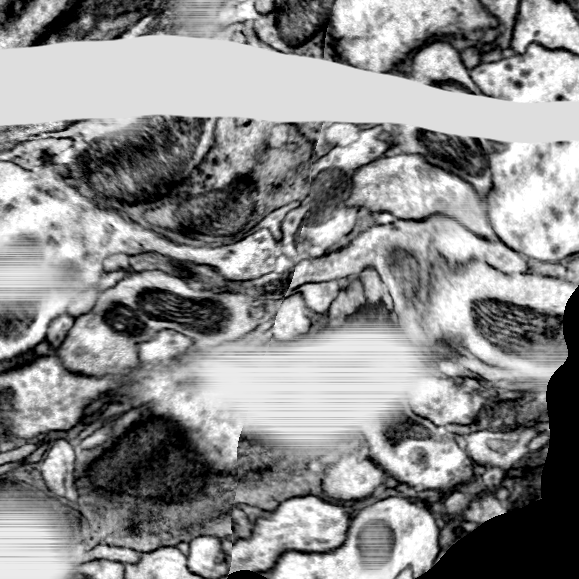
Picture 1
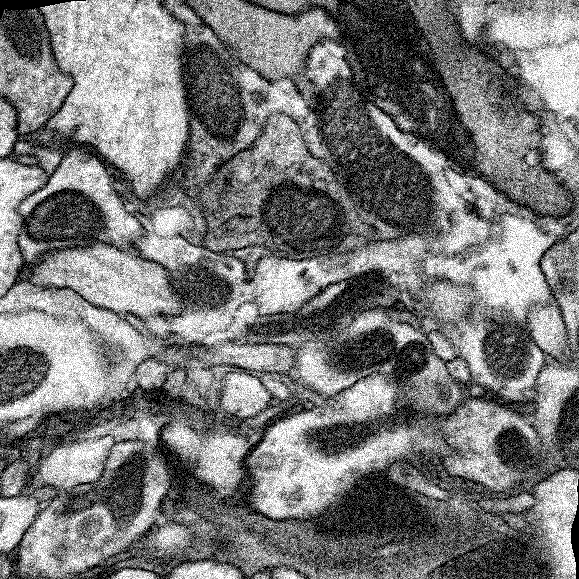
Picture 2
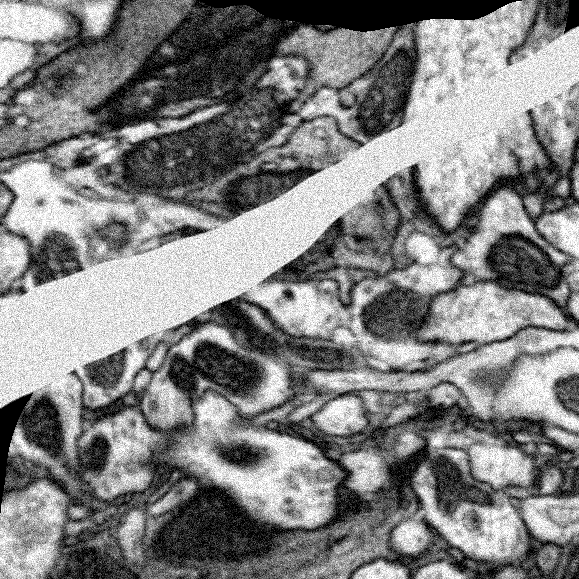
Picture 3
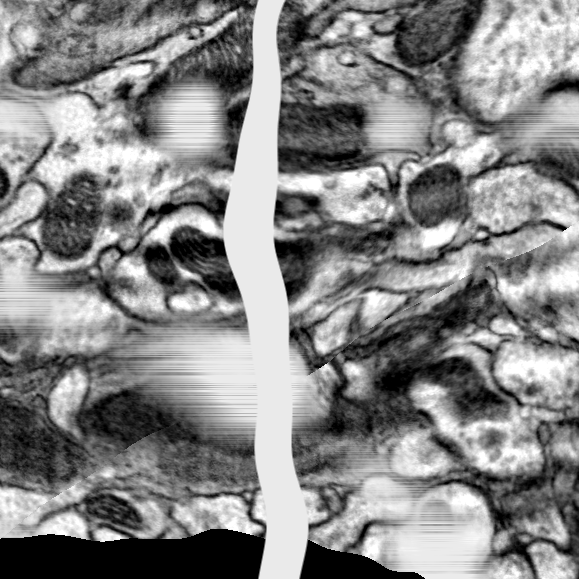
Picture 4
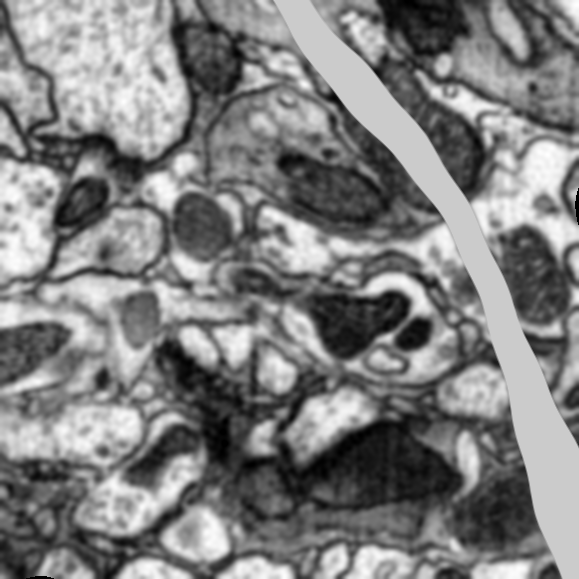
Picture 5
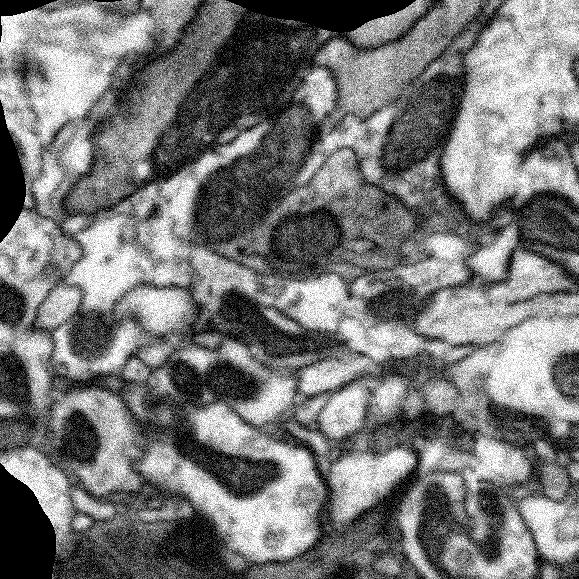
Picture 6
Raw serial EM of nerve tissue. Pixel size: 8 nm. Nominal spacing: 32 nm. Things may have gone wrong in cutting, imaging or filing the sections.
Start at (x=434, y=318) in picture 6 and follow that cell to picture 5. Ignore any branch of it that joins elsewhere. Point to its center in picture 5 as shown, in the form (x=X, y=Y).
(x=130, y=240)

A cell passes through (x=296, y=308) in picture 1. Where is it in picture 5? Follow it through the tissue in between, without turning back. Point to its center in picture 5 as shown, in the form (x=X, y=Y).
(x=274, y=374)

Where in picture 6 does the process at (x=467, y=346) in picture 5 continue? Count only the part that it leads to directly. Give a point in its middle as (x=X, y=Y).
(x=136, y=371)

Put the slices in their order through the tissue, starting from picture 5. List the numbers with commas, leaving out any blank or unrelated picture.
5, 4, 1, 3, 2, 6

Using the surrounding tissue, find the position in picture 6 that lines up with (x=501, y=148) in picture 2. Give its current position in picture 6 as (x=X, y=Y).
(x=128, y=153)

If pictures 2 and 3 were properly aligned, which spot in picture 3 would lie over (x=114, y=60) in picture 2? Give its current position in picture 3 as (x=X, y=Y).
(x=475, y=41)

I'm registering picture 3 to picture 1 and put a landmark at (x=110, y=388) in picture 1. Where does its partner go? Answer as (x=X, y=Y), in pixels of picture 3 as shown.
(x=177, y=448)

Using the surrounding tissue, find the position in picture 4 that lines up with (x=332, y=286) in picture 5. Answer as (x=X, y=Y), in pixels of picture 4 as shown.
(x=315, y=231)

